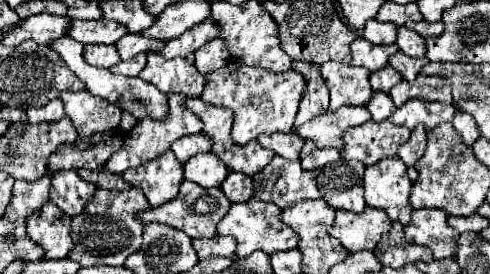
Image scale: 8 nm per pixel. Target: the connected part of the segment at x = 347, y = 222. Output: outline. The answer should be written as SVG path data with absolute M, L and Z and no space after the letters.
M366 205L362 213L350 213L346 209L336 211L336 221L328 233L336 237L350 253L356 253L362 249L374 251L382 233L390 227L392 221L384 209Z

